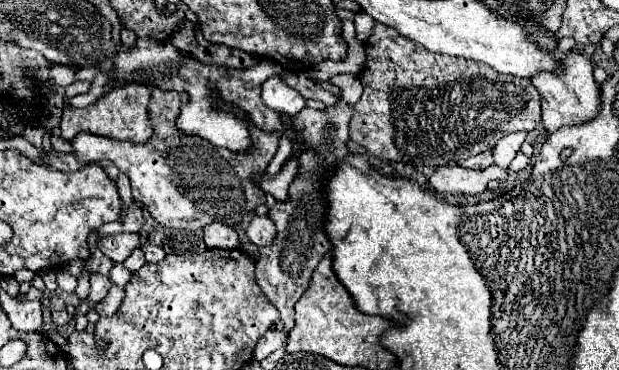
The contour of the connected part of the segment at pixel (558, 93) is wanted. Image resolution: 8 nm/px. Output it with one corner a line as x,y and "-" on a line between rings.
570,52
570,58
566,58
566,74
562,74
562,78
558,78
558,74
538,74
532,82
542,96
542,120
548,132
588,122
600,110
600,86
592,76
590,60
580,52

